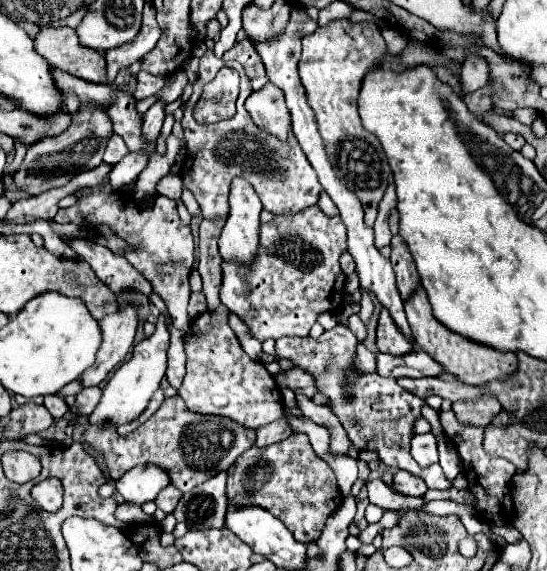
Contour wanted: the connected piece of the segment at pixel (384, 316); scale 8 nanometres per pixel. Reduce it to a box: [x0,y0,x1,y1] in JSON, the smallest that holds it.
[378,310,414,356]

